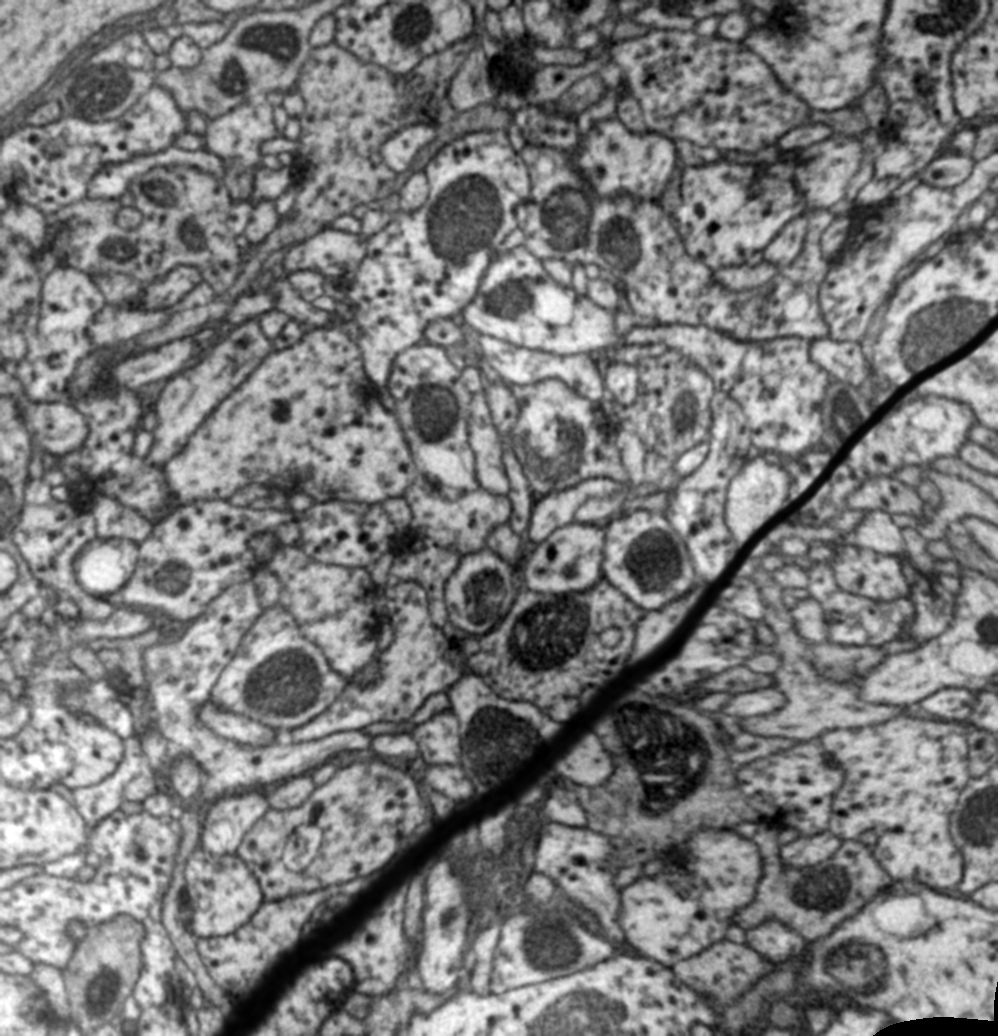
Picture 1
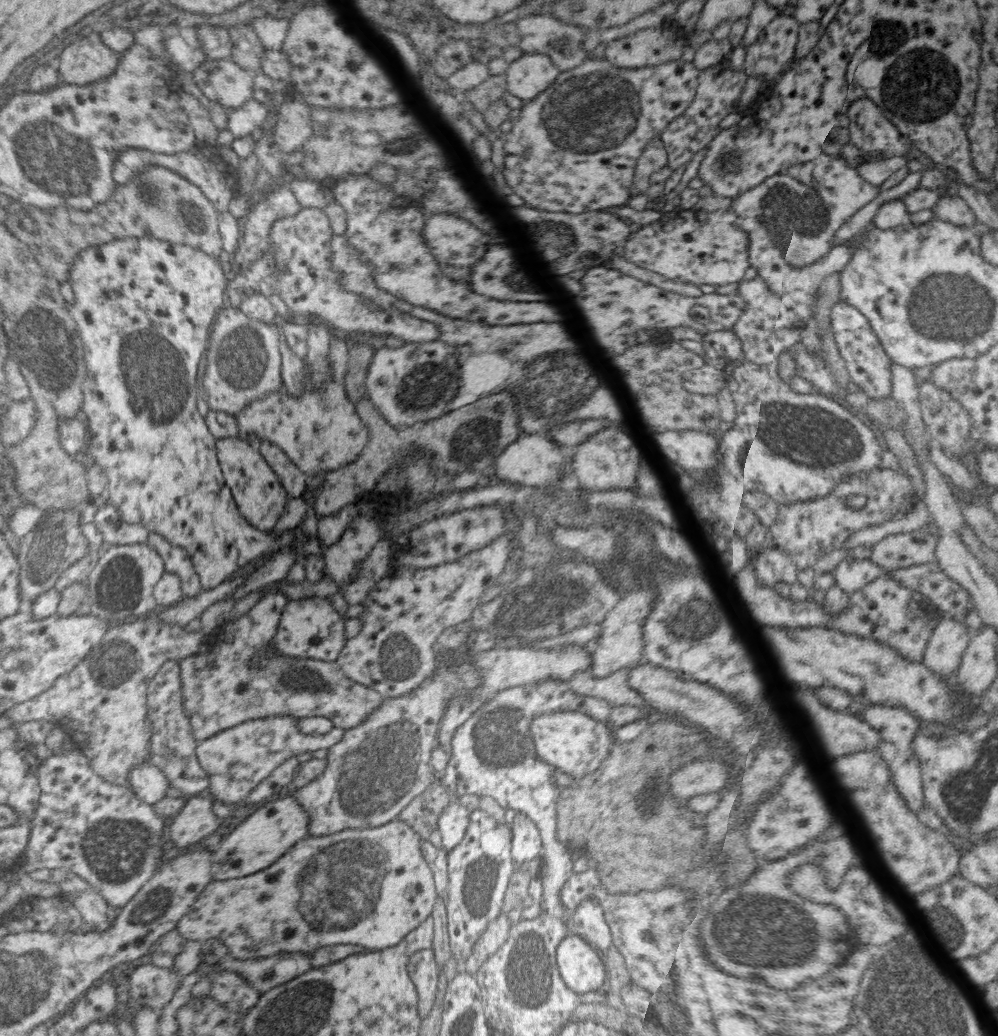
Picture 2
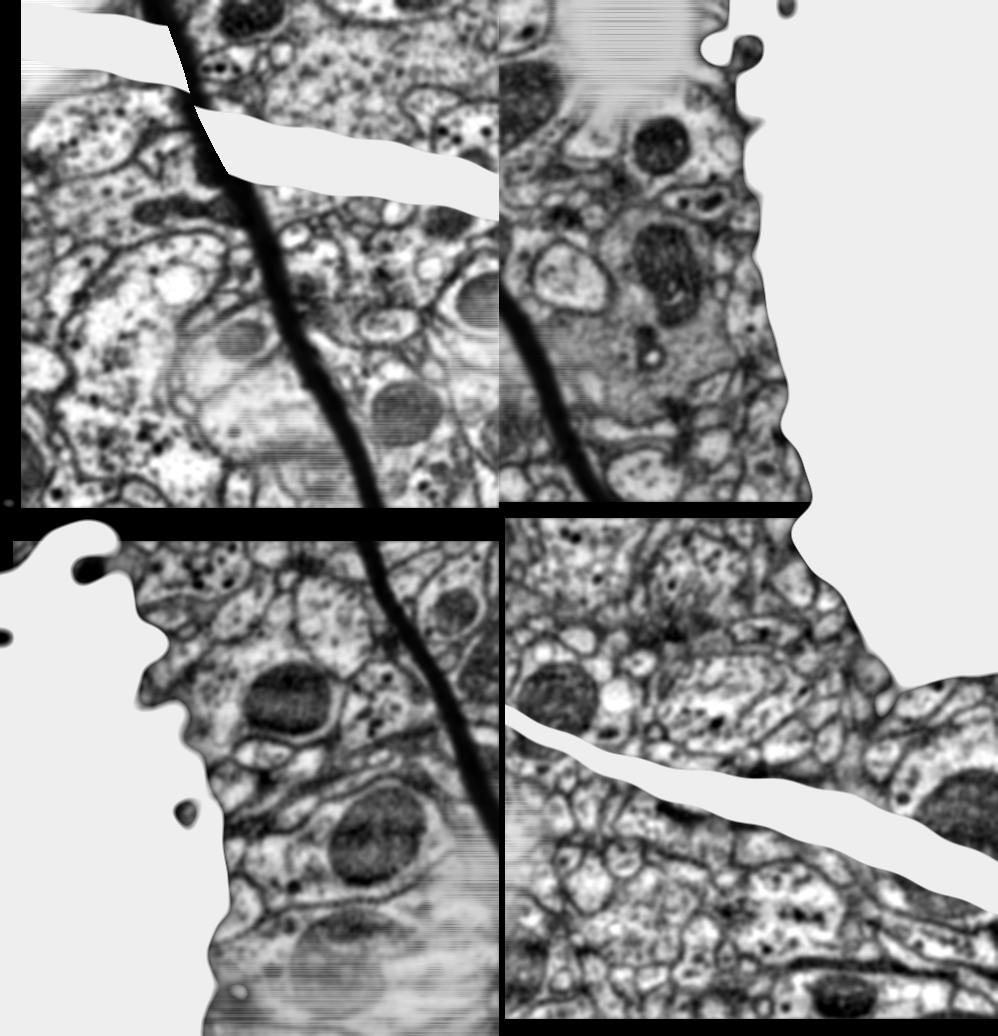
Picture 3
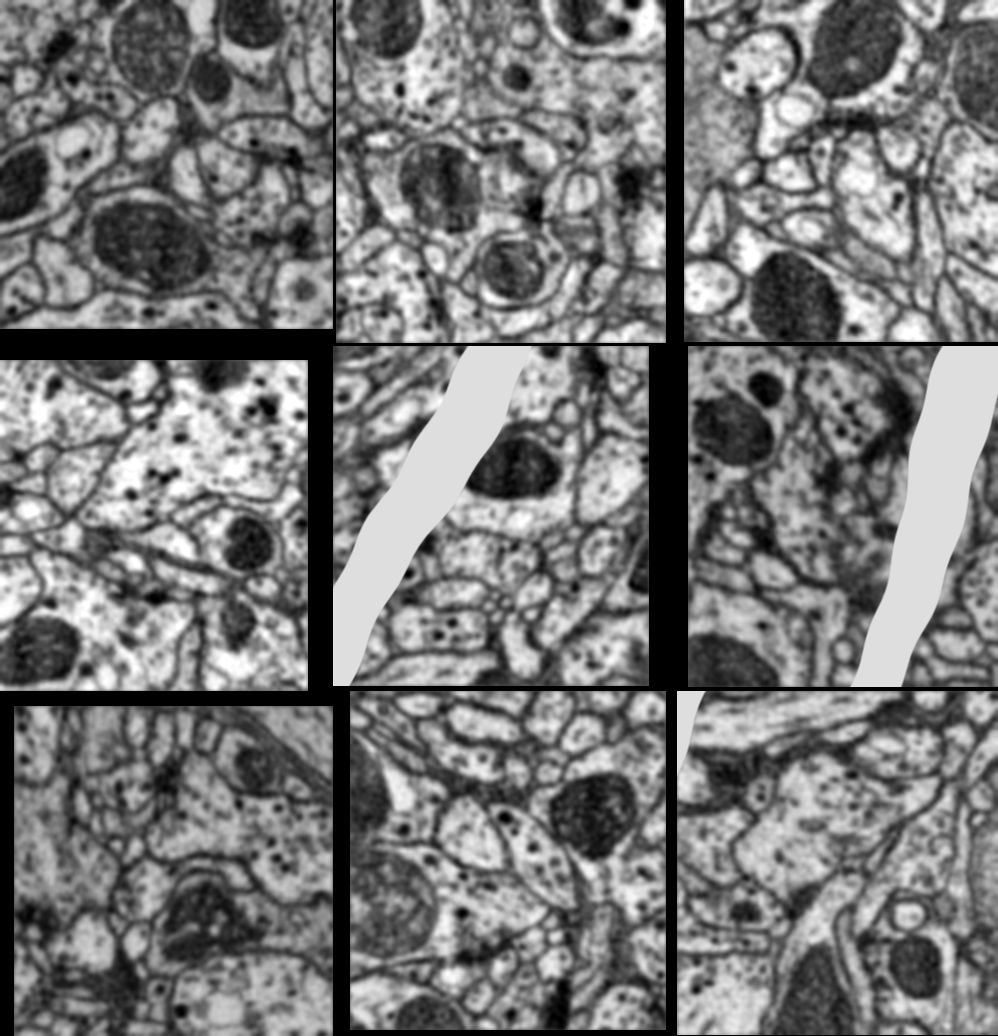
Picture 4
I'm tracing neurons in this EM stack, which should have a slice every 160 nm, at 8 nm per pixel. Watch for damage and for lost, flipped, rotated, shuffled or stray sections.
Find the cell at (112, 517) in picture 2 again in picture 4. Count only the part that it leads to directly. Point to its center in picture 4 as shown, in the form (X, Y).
(273, 510)

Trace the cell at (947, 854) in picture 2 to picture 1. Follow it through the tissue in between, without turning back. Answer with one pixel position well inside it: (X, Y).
(910, 777)

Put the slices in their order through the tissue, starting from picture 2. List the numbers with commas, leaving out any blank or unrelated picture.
2, 4, 3, 1

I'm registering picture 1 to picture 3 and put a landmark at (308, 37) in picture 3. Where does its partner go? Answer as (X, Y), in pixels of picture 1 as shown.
(319, 96)

